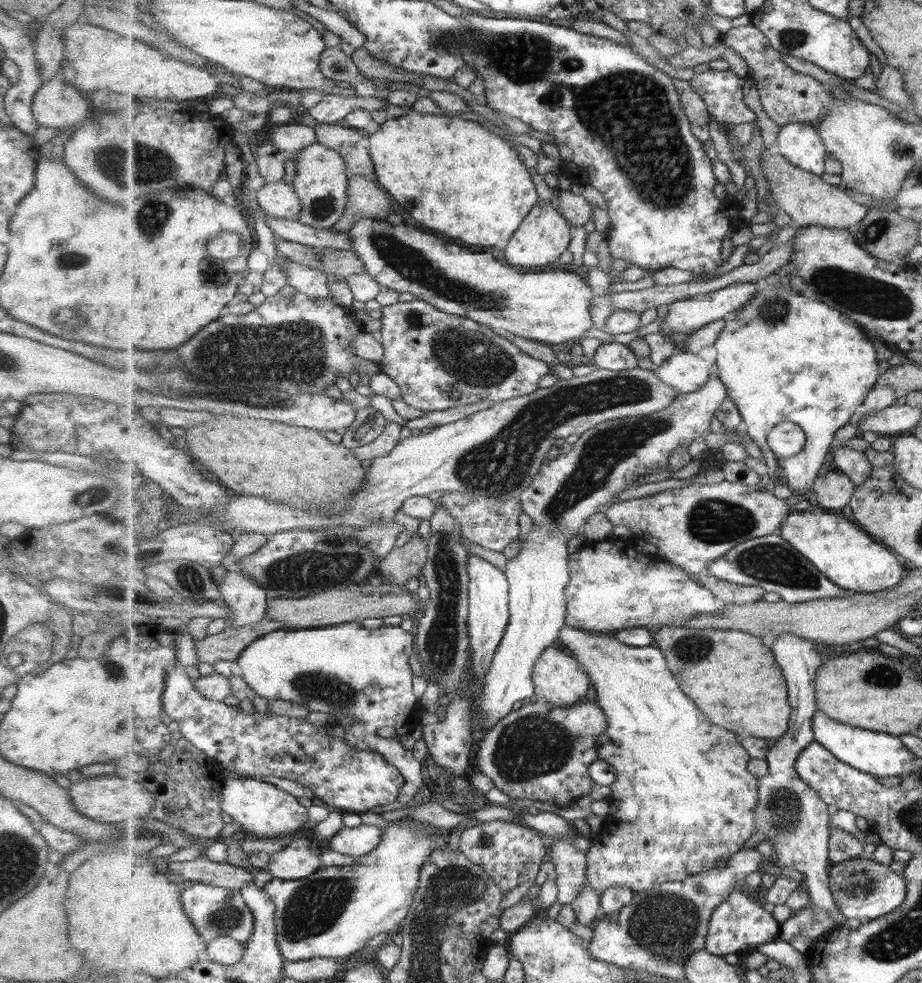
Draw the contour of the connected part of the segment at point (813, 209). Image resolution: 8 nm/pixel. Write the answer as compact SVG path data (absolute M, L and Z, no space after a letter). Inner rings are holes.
M776 147L763 150L761 163L772 196L776 198L782 211L795 220L796 227L823 226L823 228L850 230L862 222L870 211L866 205L855 201L852 193L843 186L829 184L822 176L791 164L791 161L776 150Z

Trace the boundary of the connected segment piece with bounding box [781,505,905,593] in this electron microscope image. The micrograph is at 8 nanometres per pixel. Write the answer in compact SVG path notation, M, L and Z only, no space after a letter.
M819 505L800 506L789 514L781 526L785 538L799 553L808 558L828 579L855 593L874 593L897 586L905 578L899 556L888 546L875 541L865 529L841 512Z

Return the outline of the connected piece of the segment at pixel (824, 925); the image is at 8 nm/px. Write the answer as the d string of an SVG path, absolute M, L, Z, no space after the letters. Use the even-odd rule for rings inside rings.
M818 907L804 909L781 925L779 938L791 942L796 936L807 936L815 942L815 939L833 930L832 920L834 919L824 909Z

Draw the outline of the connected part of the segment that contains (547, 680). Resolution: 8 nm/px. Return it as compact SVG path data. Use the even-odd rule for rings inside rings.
M550 646L543 651L533 672L536 698L571 706L585 700L592 681L573 655Z

